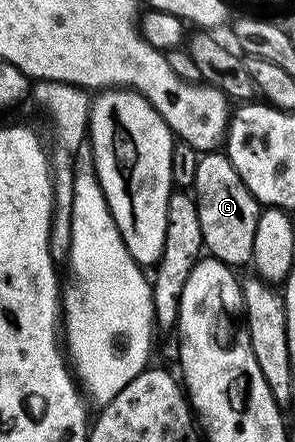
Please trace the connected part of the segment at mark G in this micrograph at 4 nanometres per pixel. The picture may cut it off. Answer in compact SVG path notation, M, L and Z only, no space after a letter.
M213 150L200 156L194 195L198 206L198 222L202 222L202 238L207 255L236 270L240 270L243 264L251 265L254 254L254 230L258 230L258 218L262 211L262 205L256 195L246 186L246 182L242 182L238 170L234 170L230 158L223 151Z

